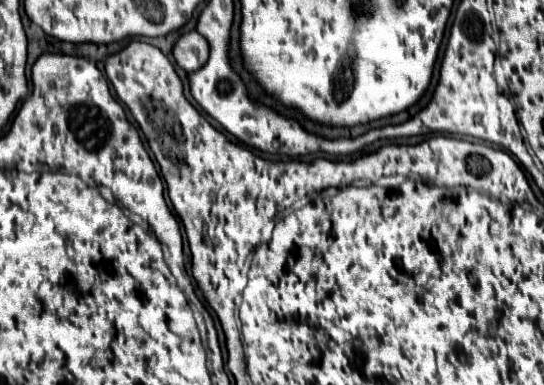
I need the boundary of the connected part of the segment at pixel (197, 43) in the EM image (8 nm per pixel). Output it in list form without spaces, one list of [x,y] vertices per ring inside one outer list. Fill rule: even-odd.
[[[188,31],[188,33],[180,35],[178,41],[174,43],[172,55],[174,55],[178,67],[182,67],[186,73],[192,73],[206,63],[208,43],[196,31]]]

